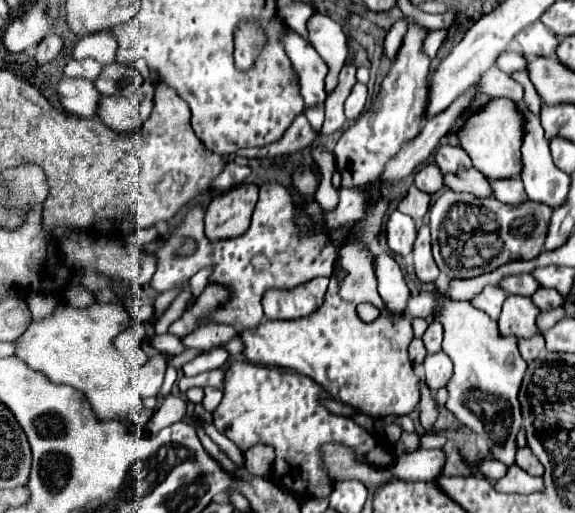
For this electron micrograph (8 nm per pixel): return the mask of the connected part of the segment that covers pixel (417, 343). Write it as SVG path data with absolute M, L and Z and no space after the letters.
M414 338L414 340L410 342L408 354L410 354L410 360L412 360L414 366L420 366L420 364L422 364L422 360L424 360L424 356L426 356L426 348L424 348L424 344L422 344L420 338Z

